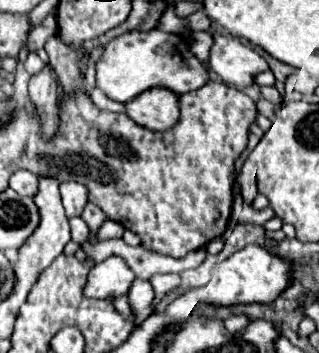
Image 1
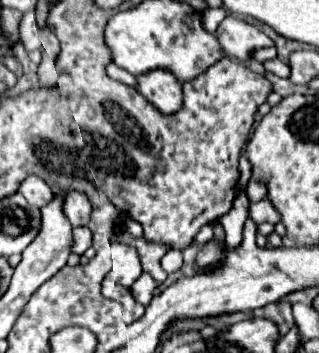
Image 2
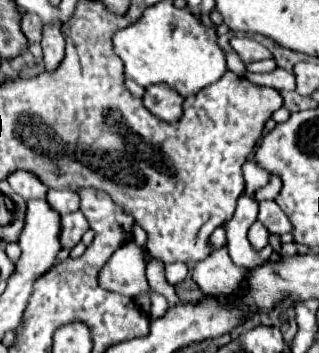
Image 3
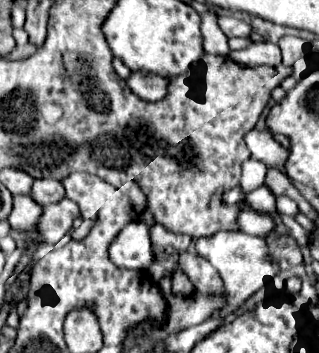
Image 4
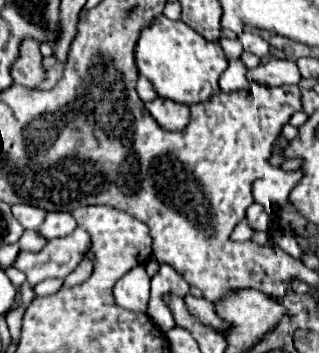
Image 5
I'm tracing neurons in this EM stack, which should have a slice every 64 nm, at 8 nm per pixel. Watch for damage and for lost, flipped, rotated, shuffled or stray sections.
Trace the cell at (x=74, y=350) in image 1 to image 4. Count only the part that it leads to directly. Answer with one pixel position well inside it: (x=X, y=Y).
(x=83, y=334)

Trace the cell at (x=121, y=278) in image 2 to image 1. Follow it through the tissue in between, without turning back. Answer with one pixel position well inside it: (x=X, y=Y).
(x=112, y=279)

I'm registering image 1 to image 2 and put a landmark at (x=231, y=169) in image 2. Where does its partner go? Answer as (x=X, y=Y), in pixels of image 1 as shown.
(x=228, y=190)

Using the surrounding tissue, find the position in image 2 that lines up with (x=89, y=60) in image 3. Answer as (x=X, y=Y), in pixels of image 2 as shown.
(x=84, y=46)

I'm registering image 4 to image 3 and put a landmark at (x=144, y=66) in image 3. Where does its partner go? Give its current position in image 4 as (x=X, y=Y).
(x=127, y=49)

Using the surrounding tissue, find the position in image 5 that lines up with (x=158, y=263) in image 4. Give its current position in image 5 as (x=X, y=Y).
(x=160, y=309)

